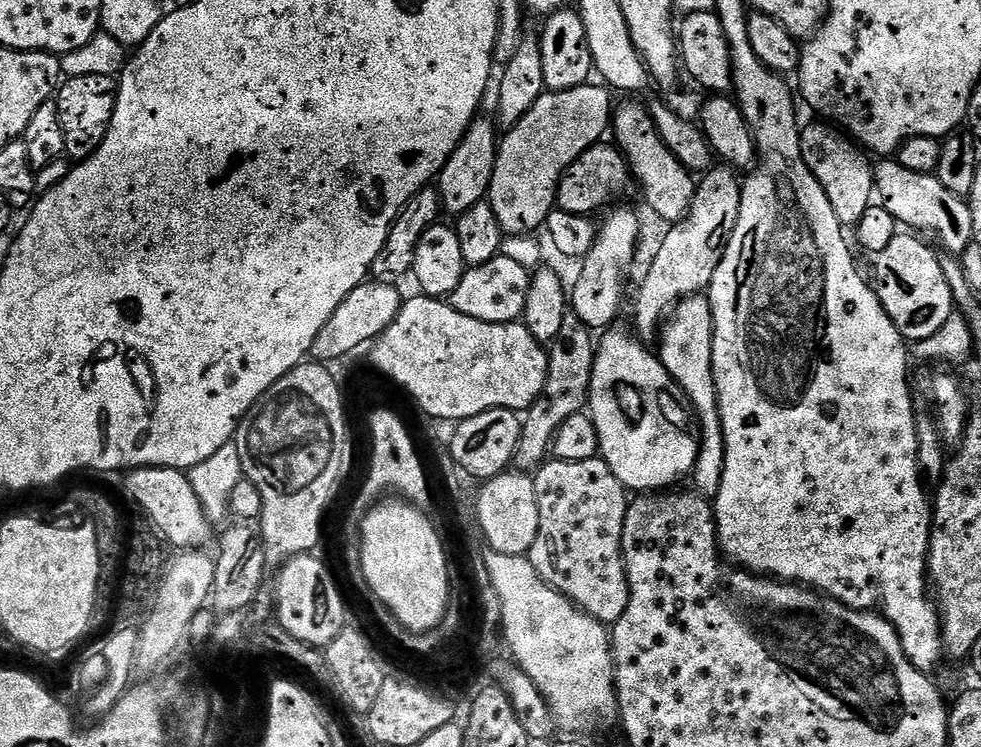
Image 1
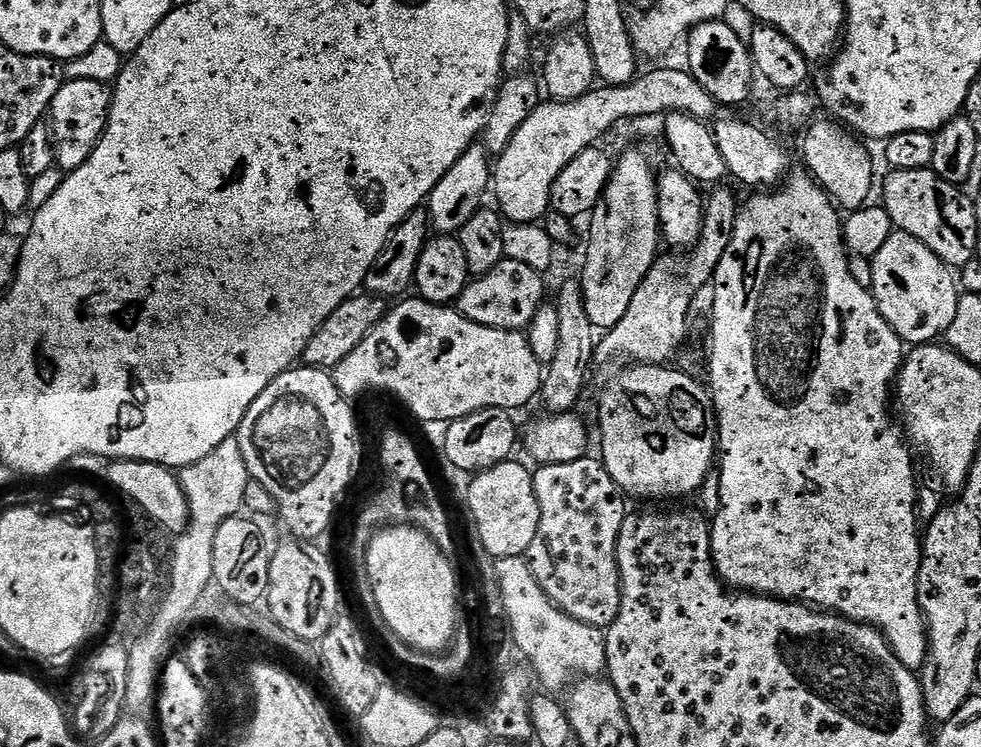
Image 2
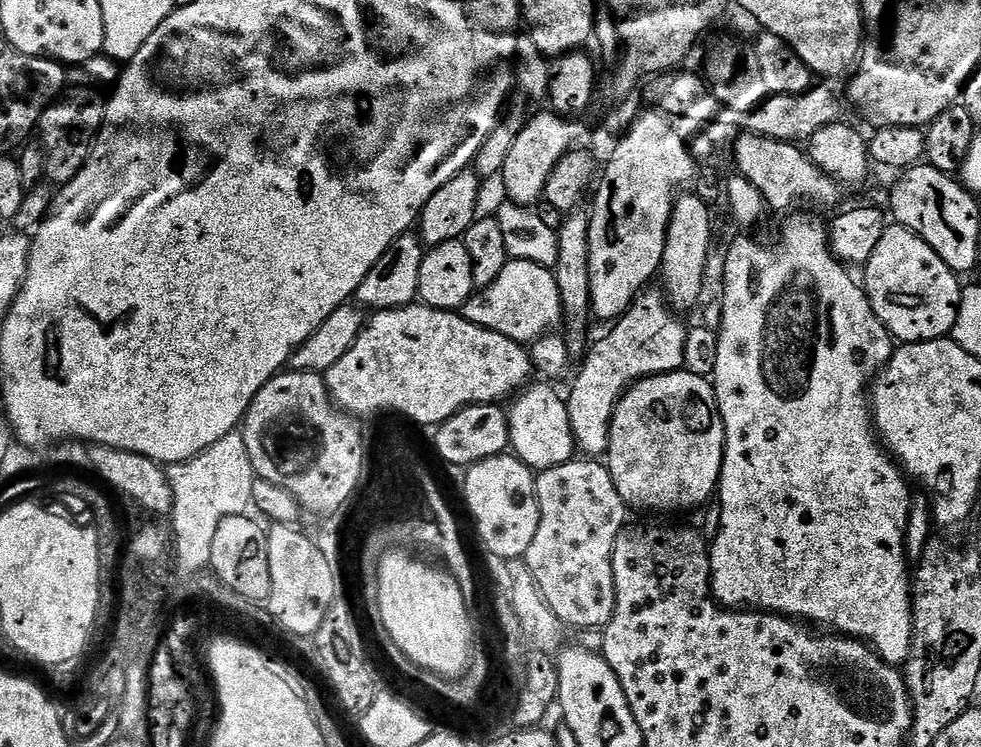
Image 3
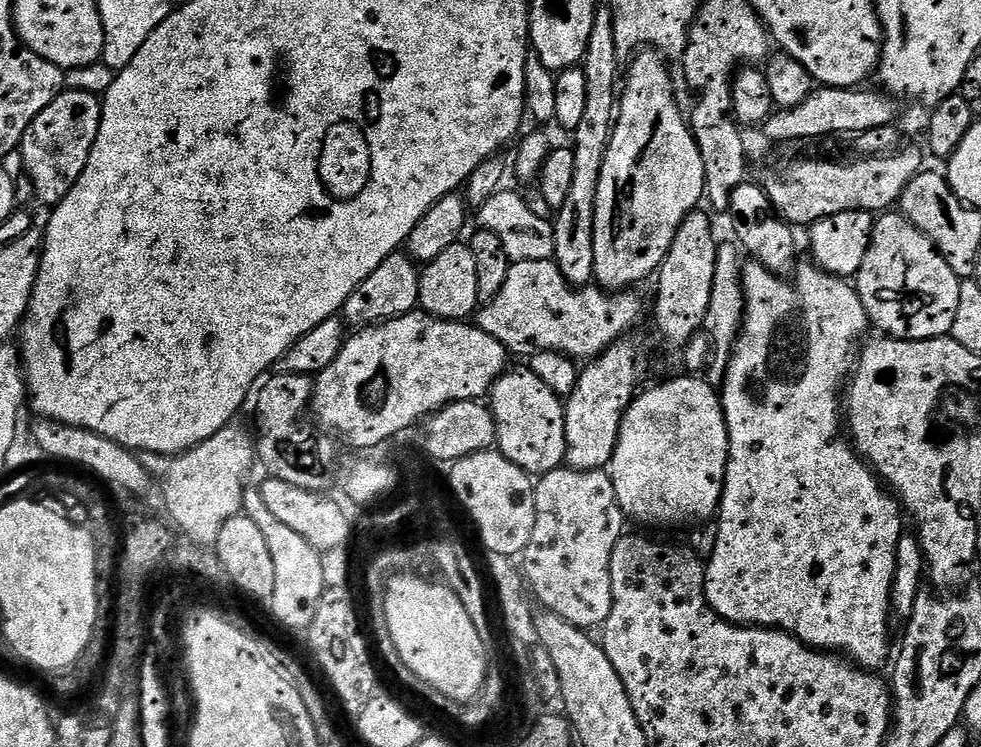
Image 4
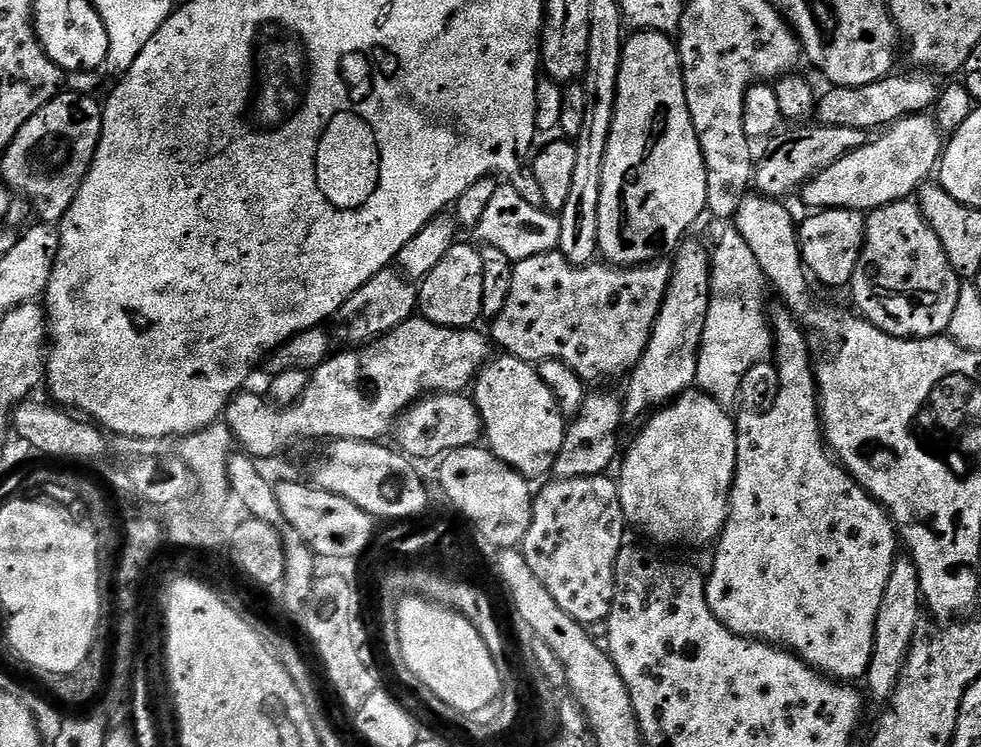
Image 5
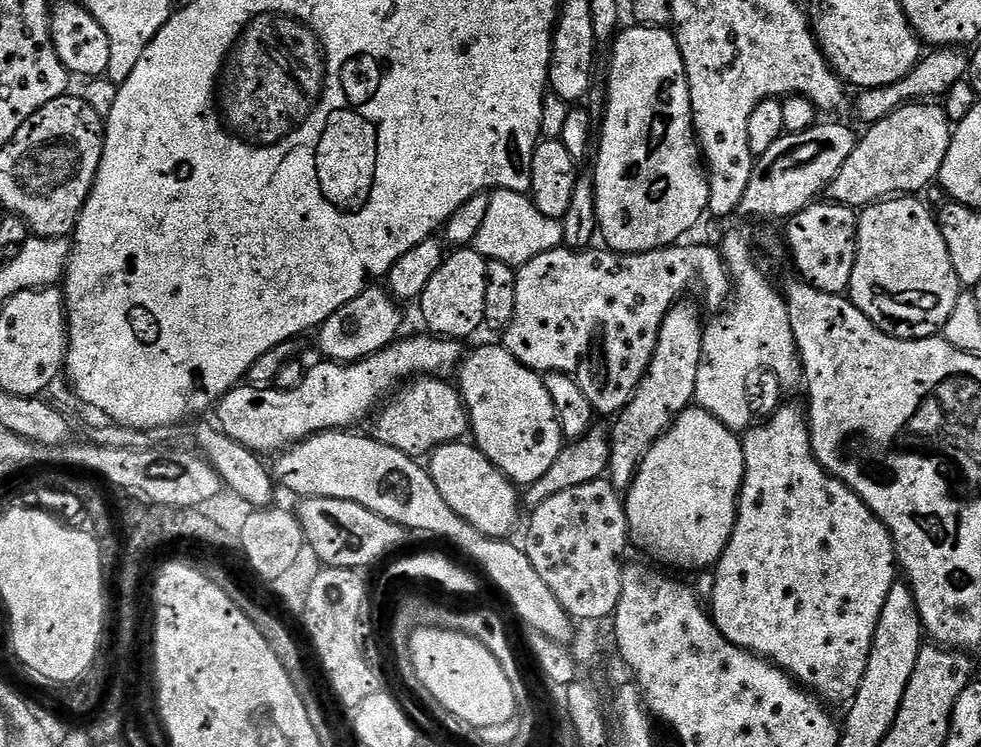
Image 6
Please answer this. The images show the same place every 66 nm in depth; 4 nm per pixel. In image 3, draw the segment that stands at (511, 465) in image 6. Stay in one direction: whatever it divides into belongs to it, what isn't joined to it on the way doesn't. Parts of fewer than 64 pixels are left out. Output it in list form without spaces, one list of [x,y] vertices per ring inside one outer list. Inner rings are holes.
[[[548,382],[533,383],[525,387],[511,401],[512,408],[507,409],[511,451],[527,468],[537,473],[550,470],[554,466],[562,466],[577,455],[575,436],[571,432],[570,414],[567,412],[563,395],[555,392]]]

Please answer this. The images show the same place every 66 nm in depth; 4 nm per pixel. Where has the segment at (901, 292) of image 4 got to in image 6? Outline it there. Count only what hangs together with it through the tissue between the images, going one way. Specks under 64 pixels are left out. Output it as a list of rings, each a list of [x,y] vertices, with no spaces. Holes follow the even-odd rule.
[[[901,194],[895,198],[870,204],[859,213],[856,226],[856,261],[854,262],[852,277],[848,283],[847,295],[850,297],[852,303],[858,306],[858,310],[862,310],[862,314],[869,316],[886,334],[897,336],[903,340],[925,340],[927,336],[937,335],[954,313],[955,303],[958,302],[961,291],[962,285],[952,265],[950,250],[947,249],[947,240],[944,237],[941,225],[938,223],[936,216],[935,218],[932,217],[931,210],[920,201],[920,198],[912,194]]]

